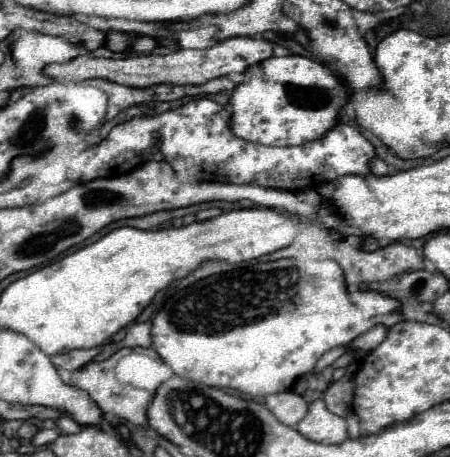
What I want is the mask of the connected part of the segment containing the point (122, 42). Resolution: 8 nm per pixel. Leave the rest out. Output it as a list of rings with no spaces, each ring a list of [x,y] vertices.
[[[109,31],[109,33],[107,33],[107,43],[105,43],[105,47],[109,47],[111,51],[127,51],[127,49],[129,49],[129,41],[131,41],[131,35],[129,35],[129,33]]]

